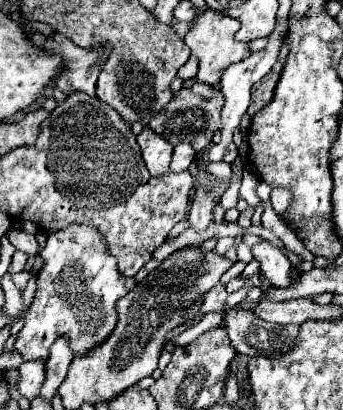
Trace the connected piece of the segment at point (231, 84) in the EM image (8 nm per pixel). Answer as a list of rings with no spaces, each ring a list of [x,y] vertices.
[[[277,24],[275,30],[273,30],[271,36],[269,36],[269,44],[267,44],[263,50],[253,52],[253,54],[251,54],[249,58],[245,58],[243,62],[235,64],[235,66],[229,66],[229,68],[225,70],[225,74],[223,74],[223,78],[221,78],[221,90],[223,90],[223,94],[225,94],[225,98],[227,98],[227,104],[223,106],[223,132],[221,132],[221,142],[219,142],[217,146],[211,146],[211,148],[209,148],[209,160],[211,160],[211,162],[219,162],[219,160],[223,158],[225,148],[231,144],[233,128],[239,126],[241,116],[247,112],[247,106],[249,106],[249,102],[251,102],[251,96],[249,96],[251,86],[253,86],[257,80],[261,80],[261,78],[273,68],[273,64],[277,62],[279,50],[281,50],[281,46],[283,46],[287,34],[289,34],[289,24]]]

